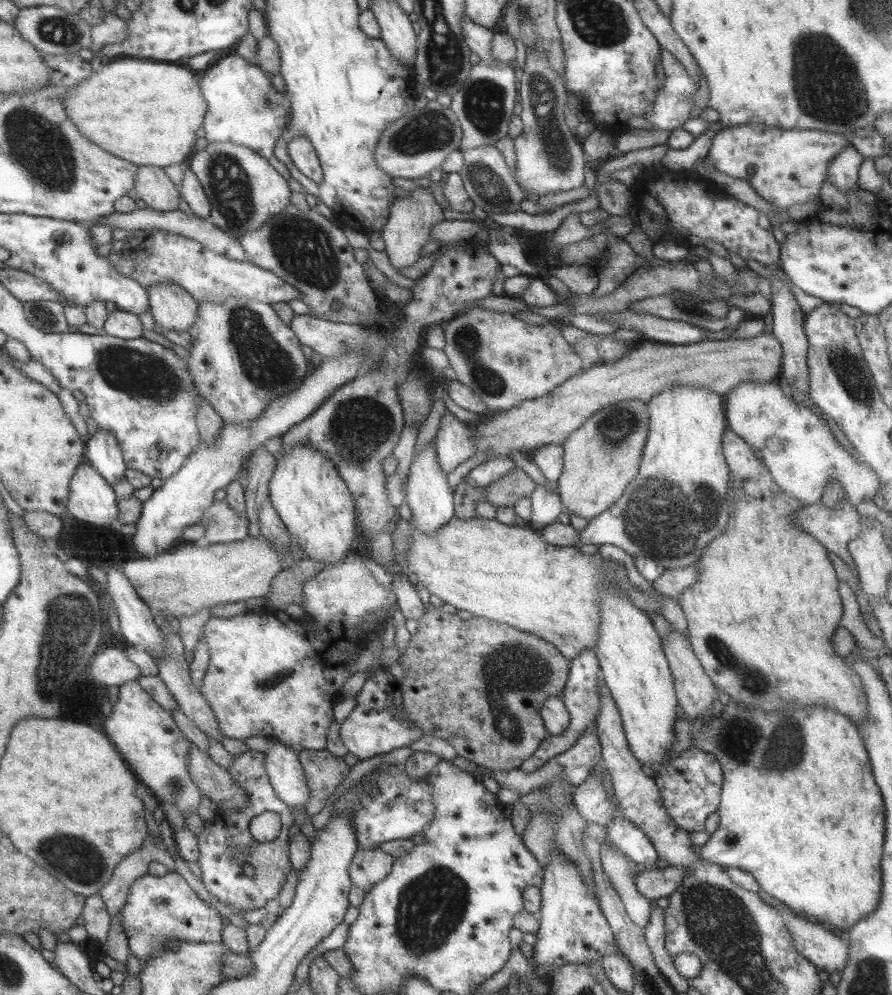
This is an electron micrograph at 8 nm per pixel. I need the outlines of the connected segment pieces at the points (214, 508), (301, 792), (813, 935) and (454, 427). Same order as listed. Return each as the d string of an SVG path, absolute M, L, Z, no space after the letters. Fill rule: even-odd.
M213 501L197 524L201 522L205 526L201 544L229 543L248 537L245 513L244 516L237 516L226 502Z
M269 737L273 745L264 754L266 773L269 783L277 798L289 809L305 805L309 797L306 776L297 753L293 749L283 747L274 737Z
M795 917L785 923L797 952L827 973L842 972L847 966L849 945L846 938L835 936L829 928L814 921Z
M447 409L440 418L435 436L435 451L437 464L445 474L475 455L475 442L468 424L459 422Z

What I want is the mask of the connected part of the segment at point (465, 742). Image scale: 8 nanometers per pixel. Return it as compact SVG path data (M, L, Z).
M433 606L426 608L416 622L416 632L410 636L409 643L401 651L398 660L403 671L403 679L400 684L400 702L409 718L414 720L416 726L422 730L422 734L430 734L447 740L456 750L457 755L484 766L490 771L506 771L507 769L518 768L521 762L529 758L531 753L540 746L540 742L547 736L546 728L540 717L540 708L546 698L557 696L565 686L568 677L567 659L561 656L561 653L552 644L545 642L537 635L486 618L472 616L470 619L462 620L455 613L449 613L443 611L441 607Z

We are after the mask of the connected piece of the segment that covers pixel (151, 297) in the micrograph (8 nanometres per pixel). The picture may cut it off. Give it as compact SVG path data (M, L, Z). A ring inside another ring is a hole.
M172 282L148 288L148 311L163 331L187 331L195 321L197 303Z

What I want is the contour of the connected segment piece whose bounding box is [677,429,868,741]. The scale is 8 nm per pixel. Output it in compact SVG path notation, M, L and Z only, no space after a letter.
M725 429L722 436L722 454L728 466L730 478L727 493L730 510L728 523L726 529L719 536L716 536L711 542L707 543L702 556L696 560L695 564L698 568L697 581L677 596L677 603L680 605L686 618L690 647L703 667L705 674L710 678L710 681L719 691L725 692L729 699L735 700L739 704L744 704L747 708L761 710L761 712L779 710L787 702L795 702L797 706L813 706L813 704L827 706L837 714L848 718L857 726L859 738L865 741L866 734L864 730L859 730L860 722L864 721L866 711L868 710L864 686L858 674L851 668L851 664L845 663L843 658L835 652L832 645L832 636L838 627L843 609L842 600L838 592L838 579L835 577L835 571L833 571L831 562L827 557L826 548L816 538L813 538L810 534L803 532L792 524L792 514L803 506L796 498L781 491L776 482L773 482L768 468L762 463L762 460L759 460L757 453L739 436L733 434L731 429Z

